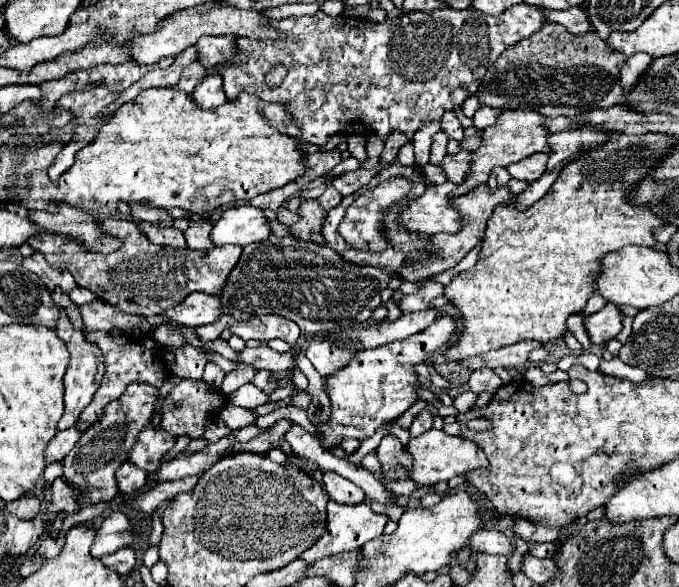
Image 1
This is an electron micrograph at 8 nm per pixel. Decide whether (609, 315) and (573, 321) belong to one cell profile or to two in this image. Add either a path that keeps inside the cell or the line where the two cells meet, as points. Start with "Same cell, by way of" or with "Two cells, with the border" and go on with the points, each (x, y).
Two cells, with the border (584, 320), (584, 328), (586, 334), (588, 335), (590, 344), (592, 345), (592, 348)

